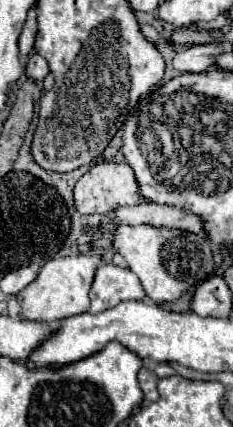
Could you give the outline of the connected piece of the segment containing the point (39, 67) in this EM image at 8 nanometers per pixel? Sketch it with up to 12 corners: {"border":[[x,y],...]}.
{"border":[[39,53],[29,55],[27,75],[37,83],[49,75]]}

